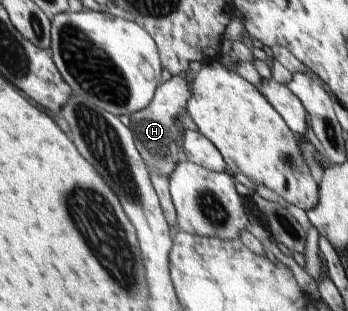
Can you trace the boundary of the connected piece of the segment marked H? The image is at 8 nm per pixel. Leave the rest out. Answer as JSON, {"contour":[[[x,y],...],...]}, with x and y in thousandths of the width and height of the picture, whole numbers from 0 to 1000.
{"contour":[[[543,219],[529,241],[497,241],[477,267],[454,273],[451,299],[443,299],[440,325],[374,376],[374,421],[385,441],[385,466],[402,492],[425,543],[443,543],[437,556],[460,556],[489,569],[503,534],[520,518],[520,460],[506,460],[509,424],[529,415],[511,383],[511,370],[534,363],[534,331],[546,318],[546,273],[557,260],[563,228]]]}

